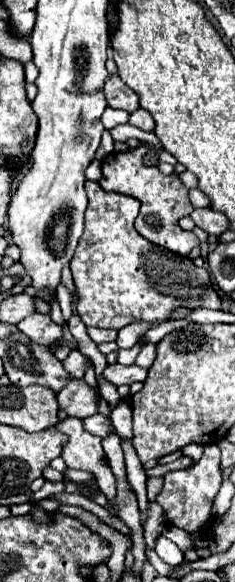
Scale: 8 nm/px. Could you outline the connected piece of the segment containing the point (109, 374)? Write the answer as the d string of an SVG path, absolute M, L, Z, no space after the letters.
M110 364L104 370L104 378L108 382L112 382L114 386L122 386L122 384L132 384L132 382L144 382L148 376L146 368L140 368L138 364L130 364L130 366L122 366L122 364Z

